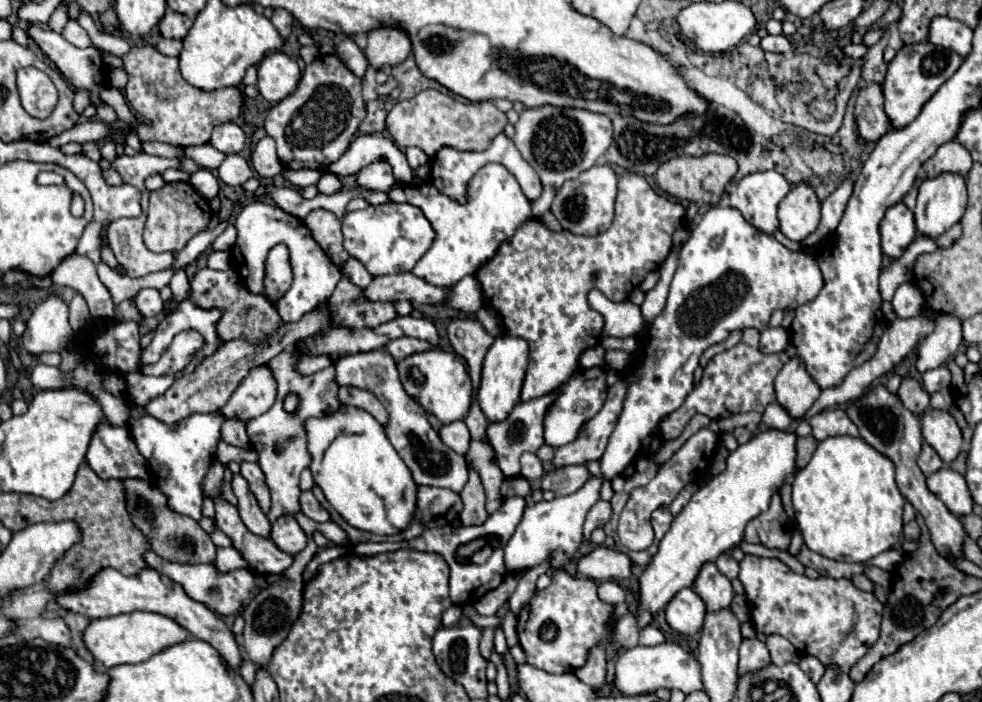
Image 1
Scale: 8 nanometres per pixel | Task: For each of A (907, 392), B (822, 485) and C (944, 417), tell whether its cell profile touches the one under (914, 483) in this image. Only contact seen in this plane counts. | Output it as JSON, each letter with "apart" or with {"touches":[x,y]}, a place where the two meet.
{"A":{"touches":[906,407]},"B":{"touches":[890,461]},"C":{"touches":[921,429]}}

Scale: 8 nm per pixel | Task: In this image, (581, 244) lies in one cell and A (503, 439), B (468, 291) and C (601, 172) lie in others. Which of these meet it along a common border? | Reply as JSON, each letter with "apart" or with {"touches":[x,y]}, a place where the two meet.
{"A":{"touches":[538,397]},"B":{"touches":[480,287]},"C":{"touches":[608,226]}}

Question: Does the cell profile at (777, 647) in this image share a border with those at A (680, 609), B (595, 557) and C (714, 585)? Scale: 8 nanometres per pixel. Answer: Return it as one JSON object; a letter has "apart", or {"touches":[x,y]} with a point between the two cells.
{"A":"apart","B":"apart","C":"apart"}

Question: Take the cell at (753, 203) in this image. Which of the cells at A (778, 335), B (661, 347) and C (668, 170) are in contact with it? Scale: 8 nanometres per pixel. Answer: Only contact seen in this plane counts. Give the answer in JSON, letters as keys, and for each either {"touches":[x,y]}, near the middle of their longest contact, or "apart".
{"A":"apart","B":{"touches":[747,221]},"C":{"touches":[727,189]}}

